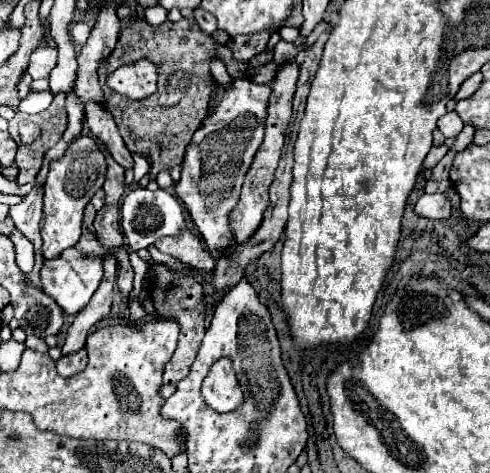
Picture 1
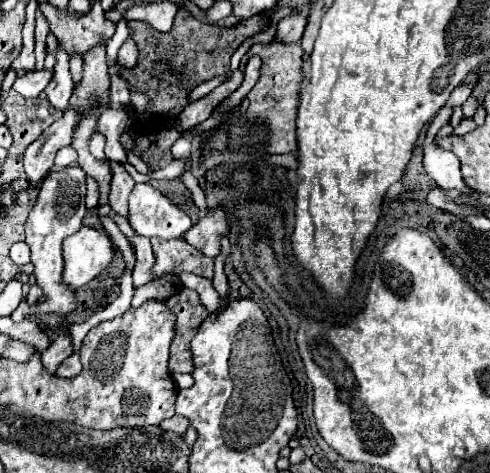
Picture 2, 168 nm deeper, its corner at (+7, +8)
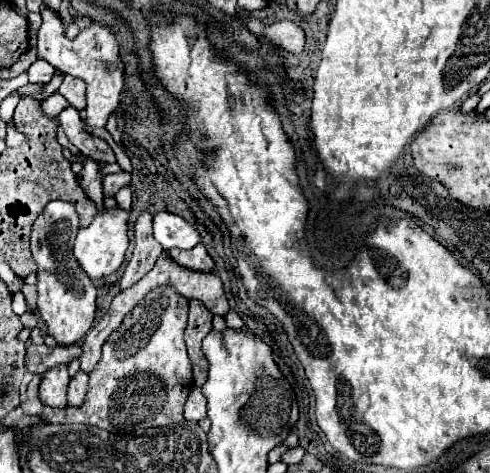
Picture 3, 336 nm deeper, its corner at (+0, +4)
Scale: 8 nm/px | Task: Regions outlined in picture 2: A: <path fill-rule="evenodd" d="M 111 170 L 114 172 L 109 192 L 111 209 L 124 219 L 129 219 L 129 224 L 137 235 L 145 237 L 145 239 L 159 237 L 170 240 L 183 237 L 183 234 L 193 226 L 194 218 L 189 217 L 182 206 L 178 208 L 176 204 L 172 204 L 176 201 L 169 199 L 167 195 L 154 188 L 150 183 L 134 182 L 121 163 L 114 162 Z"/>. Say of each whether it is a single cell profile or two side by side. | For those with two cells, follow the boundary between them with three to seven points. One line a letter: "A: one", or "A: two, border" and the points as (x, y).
A: two, border (137, 183), (132, 188), (128, 199), (129, 218)

